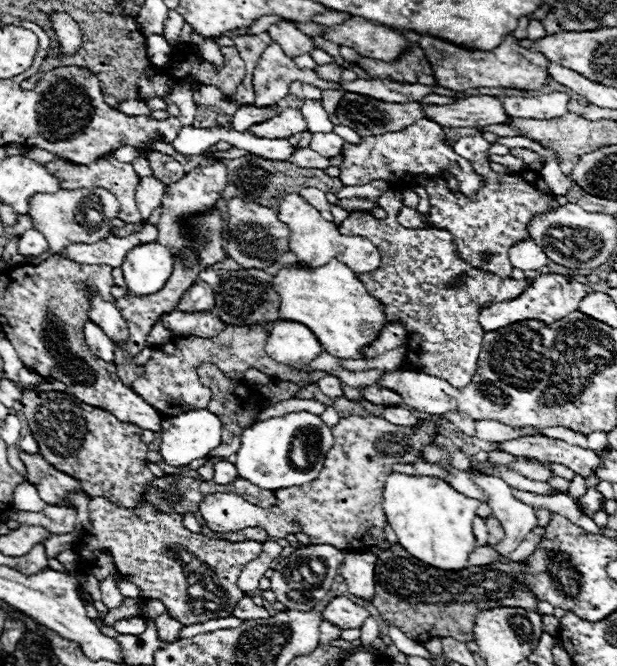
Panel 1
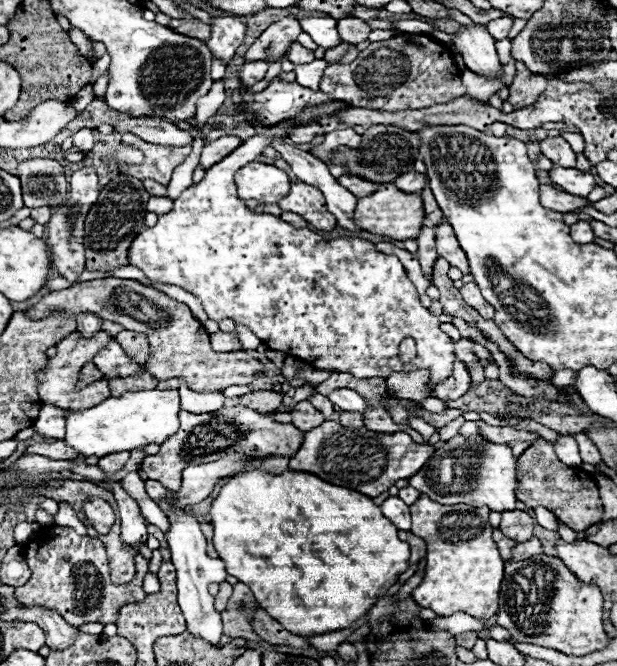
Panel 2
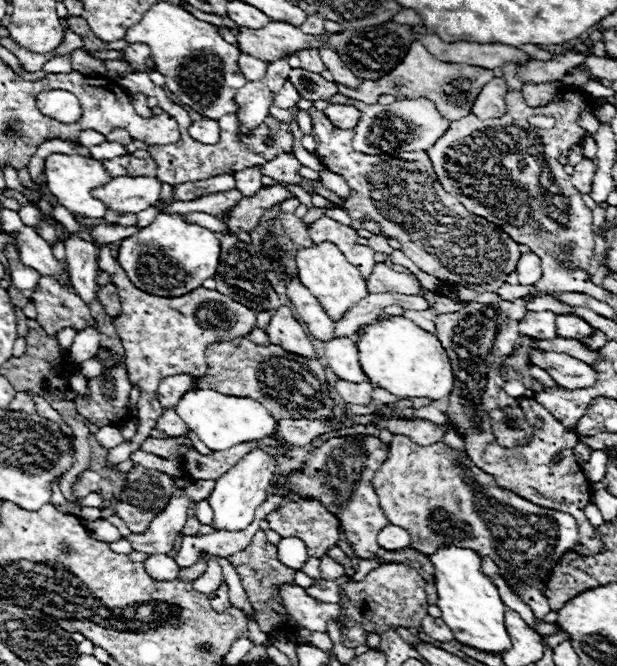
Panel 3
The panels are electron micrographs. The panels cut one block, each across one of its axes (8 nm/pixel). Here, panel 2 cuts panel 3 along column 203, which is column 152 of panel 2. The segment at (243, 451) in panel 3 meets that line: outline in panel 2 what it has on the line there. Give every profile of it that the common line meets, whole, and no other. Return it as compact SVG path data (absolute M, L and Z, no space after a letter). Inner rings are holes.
M246 406L220 408L208 414L180 412L180 430L160 444L160 452L146 456L142 462L142 474L150 480L162 482L170 490L178 490L182 482L182 470L188 464L214 462L216 458L226 458L228 454L288 454L292 456L304 442L304 432L292 424L280 424L272 414L260 414L258 410L248 410Z

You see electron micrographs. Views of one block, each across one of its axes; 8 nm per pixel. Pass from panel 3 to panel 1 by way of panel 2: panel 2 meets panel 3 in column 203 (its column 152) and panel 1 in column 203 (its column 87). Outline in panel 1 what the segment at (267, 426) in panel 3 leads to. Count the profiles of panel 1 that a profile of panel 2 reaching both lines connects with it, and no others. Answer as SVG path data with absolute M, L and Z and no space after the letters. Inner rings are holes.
M192 410L192 412L184 412L180 416L166 418L162 422L158 450L160 450L162 460L166 464L170 464L170 466L186 466L196 458L208 456L208 452L214 450L220 444L222 444L222 424L220 424L218 416L208 412L208 410Z

